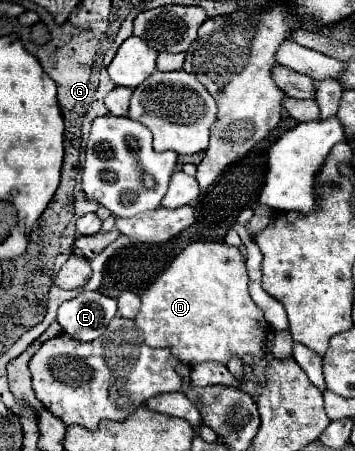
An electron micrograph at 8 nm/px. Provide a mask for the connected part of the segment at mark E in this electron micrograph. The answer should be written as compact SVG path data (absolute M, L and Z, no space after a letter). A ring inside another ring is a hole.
M83 290L73 300L67 300L57 310L57 322L69 336L91 342L101 336L111 318L117 316L117 300L101 292Z

